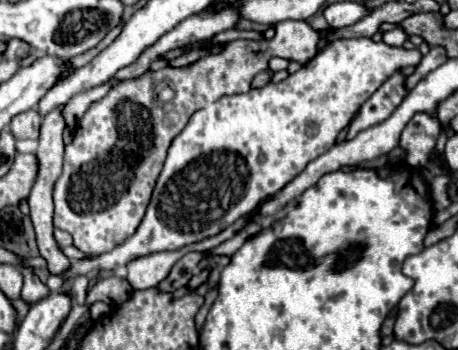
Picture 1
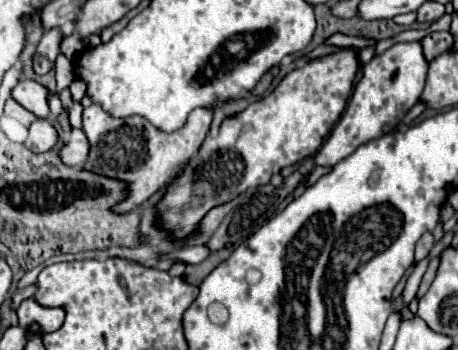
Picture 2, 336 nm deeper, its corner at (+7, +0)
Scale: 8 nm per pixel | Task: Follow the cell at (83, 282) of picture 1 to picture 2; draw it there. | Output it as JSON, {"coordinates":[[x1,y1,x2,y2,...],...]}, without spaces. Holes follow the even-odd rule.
{"coordinates":[[73,130,69,136,69,142,61,148,59,156,67,166,81,166,85,164,85,156,89,156,89,140,85,132]]}

